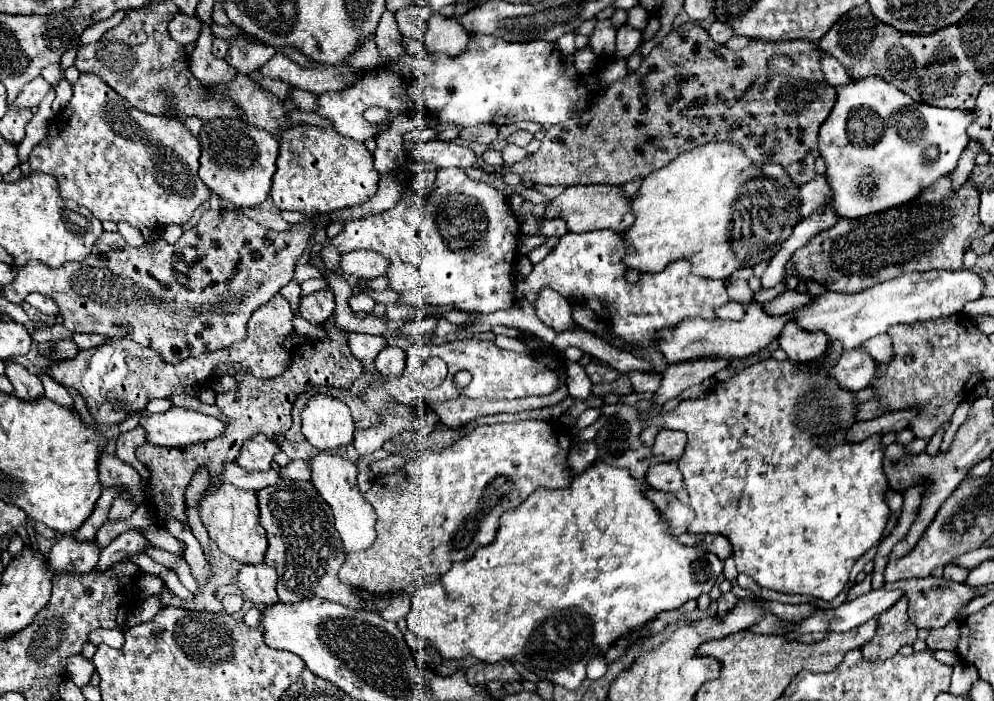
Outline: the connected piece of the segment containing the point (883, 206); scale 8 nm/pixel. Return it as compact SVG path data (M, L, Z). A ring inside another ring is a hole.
M884 78L850 82L836 88L836 92L836 106L820 126L818 150L826 162L826 180L832 188L832 208L840 218L856 220L912 202L924 188L930 188L938 178L948 176L956 168L962 150L968 146L966 128L972 122L972 114L914 102L908 94L884 82Z

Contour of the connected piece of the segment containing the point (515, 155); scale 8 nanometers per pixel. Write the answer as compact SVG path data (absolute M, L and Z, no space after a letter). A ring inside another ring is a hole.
M508 144L504 150L502 150L502 158L506 164L514 164L514 162L520 162L526 158L526 150L520 148L520 146L514 146L514 144Z

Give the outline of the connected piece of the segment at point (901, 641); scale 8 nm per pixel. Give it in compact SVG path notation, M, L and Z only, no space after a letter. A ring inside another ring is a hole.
M900 598L896 606L878 616L876 634L868 642L868 646L864 646L866 656L886 660L894 656L900 650L900 646L912 646L912 642L916 640L916 626L908 622L906 606L902 606L902 600L906 598Z

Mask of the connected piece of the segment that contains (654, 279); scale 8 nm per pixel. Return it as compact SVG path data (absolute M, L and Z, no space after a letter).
M598 230L598 232L588 232L588 234L566 234L560 238L560 242L556 244L556 248L538 264L534 264L532 274L528 276L528 280L524 282L524 294L530 292L540 292L542 288L550 288L554 292L558 292L564 298L570 298L570 294L578 300L584 300L586 306L590 306L598 316L606 314L606 322L608 326L622 338L628 342L638 342L642 346L642 350L654 350L656 346L652 344L652 338L656 334L656 328L662 326L674 326L676 322L688 318L688 316L702 316L702 318L716 318L714 308L726 304L728 292L726 292L726 282L720 280L710 280L710 278L700 278L694 276L690 272L688 262L670 262L662 272L658 274L642 274L642 278L636 284L628 284L624 278L626 266L620 264L620 258L624 256L626 244L620 238L620 234L616 232L608 232L608 230Z

